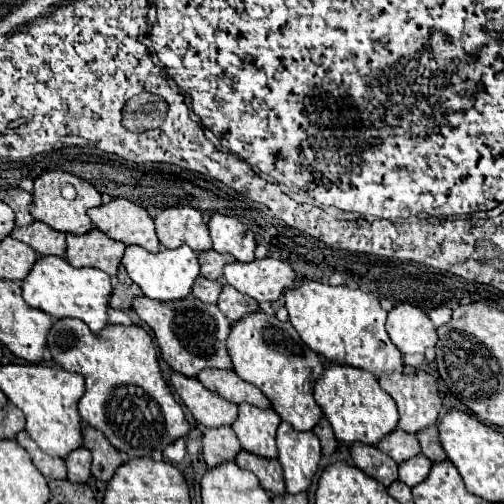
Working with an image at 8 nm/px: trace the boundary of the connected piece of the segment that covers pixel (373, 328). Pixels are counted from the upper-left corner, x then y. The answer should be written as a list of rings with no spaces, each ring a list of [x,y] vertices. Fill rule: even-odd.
[[[302,282],[302,286],[286,290],[284,300],[286,300],[288,314],[290,314],[290,324],[298,330],[302,342],[316,354],[324,356],[326,360],[340,364],[340,366],[362,368],[376,376],[380,376],[384,372],[402,372],[404,370],[402,352],[390,342],[388,332],[384,328],[388,312],[382,310],[382,306],[374,294],[366,294],[362,290],[352,290],[348,286],[330,286],[324,282]]]

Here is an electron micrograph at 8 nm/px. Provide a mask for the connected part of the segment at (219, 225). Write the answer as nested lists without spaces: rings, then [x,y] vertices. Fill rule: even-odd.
[[[216,212],[210,222],[210,236],[214,250],[220,254],[232,254],[238,262],[252,262],[254,260],[254,234],[236,218]]]

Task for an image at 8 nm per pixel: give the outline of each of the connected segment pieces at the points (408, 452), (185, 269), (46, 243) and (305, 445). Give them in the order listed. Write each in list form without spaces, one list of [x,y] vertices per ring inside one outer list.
[[[394,430],[392,434],[388,434],[380,444],[378,448],[382,452],[386,452],[390,458],[394,458],[398,464],[400,462],[406,462],[414,456],[420,454],[420,442],[414,434],[408,434],[404,430]]]
[[[128,246],[122,264],[126,266],[128,276],[142,288],[144,296],[158,300],[158,302],[172,302],[182,300],[192,294],[194,280],[200,276],[200,264],[196,258],[196,252],[188,246],[180,246],[176,250],[168,250],[162,246],[160,252],[150,254],[142,250],[140,246]]]
[[[34,222],[26,228],[14,228],[12,236],[32,246],[40,256],[64,256],[66,252],[66,236],[62,232],[54,232],[44,222]]]
[[[282,422],[276,434],[278,462],[286,478],[286,492],[306,492],[320,462],[320,442],[312,432],[298,432],[288,422]]]

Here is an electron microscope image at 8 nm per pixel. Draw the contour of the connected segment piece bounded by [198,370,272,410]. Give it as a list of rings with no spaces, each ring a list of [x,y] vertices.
[[[202,370],[198,374],[198,380],[202,382],[204,388],[220,394],[222,398],[226,398],[232,404],[248,402],[262,410],[272,408],[270,400],[258,388],[250,386],[248,382],[244,382],[242,378],[238,378],[238,374],[234,374],[230,370]]]

